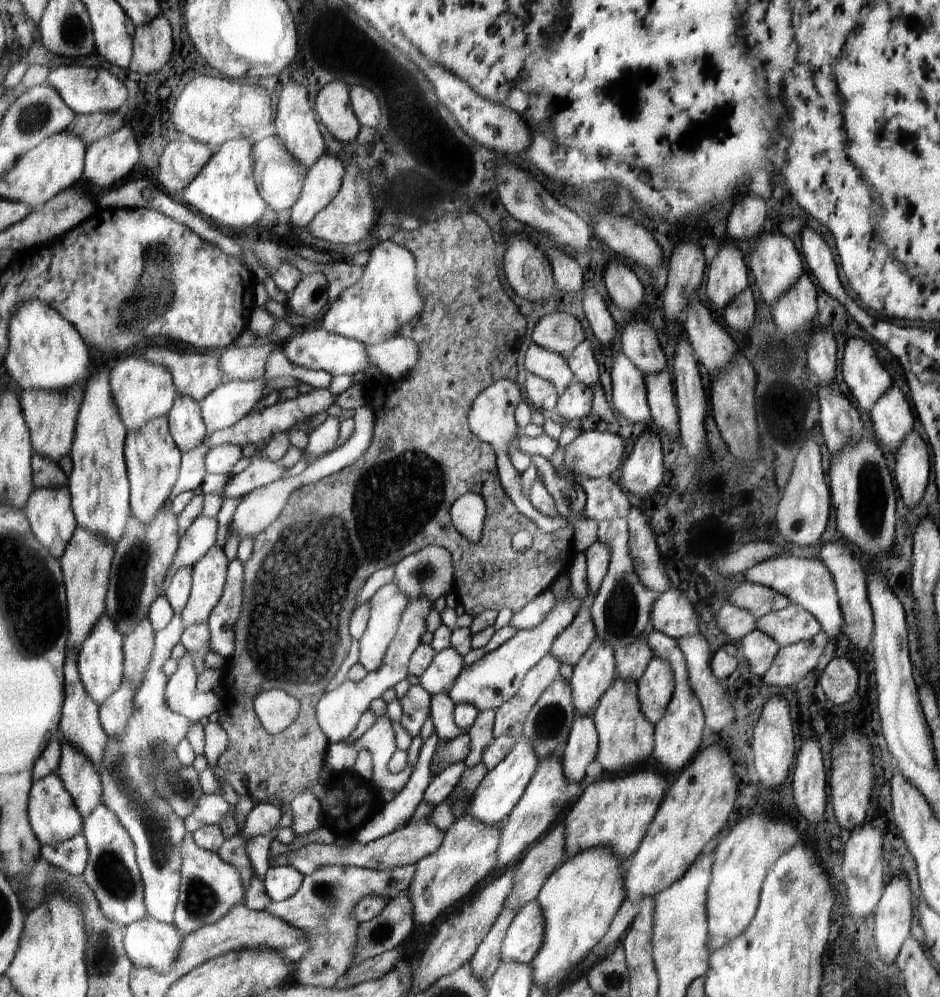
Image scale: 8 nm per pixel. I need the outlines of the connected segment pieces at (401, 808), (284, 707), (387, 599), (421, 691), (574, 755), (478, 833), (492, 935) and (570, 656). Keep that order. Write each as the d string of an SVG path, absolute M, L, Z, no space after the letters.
M436 732L431 734L429 739L426 739L420 747L418 753L417 763L413 766L413 772L410 776L408 782L404 785L404 788L396 795L396 798L393 798L387 803L383 802L382 810L378 810L376 813L373 813L362 828L356 831L354 836L354 841L361 844L368 844L377 838L386 836L391 832L394 832L398 827L402 827L408 824L411 816L414 814L416 807L419 805L419 802L423 799L425 795L426 788L430 782L432 782L433 774L431 768L431 760L433 753L437 748L438 736Z
M280 689L264 691L253 704L254 711L270 735L286 730L297 719L300 708L296 698Z
M396 583L381 586L368 601L369 619L359 640L358 655L368 672L380 668L408 602L408 595Z
M412 685L407 693L398 699L402 706L402 726L411 734L419 734L426 717L430 714L431 694L422 685Z
M593 714L579 716L571 728L561 760L570 782L577 783L585 778L586 767L597 755L598 741Z
M466 812L445 830L439 849L433 855L420 859L415 865L416 875L405 892L412 900L416 926L430 924L447 906L452 906L463 896L466 898L474 890L474 886L497 870L504 827L504 820L489 823Z
M504 907L499 915L498 922L494 924L478 950L471 958L473 971L484 981L488 980L501 963L503 940L507 935L508 927L515 918L515 910Z
M582 607L574 620L554 639L549 654L555 656L561 664L568 663L574 668L595 637L591 610Z

